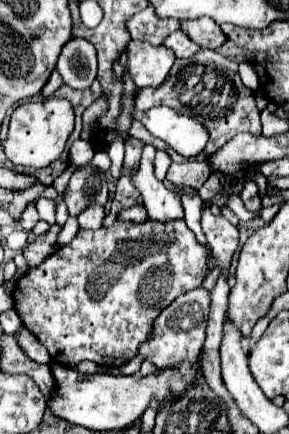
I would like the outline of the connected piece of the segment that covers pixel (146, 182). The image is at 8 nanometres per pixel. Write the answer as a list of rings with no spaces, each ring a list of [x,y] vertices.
[[[152,145],[144,147],[140,169],[132,177],[132,181],[138,187],[138,191],[142,193],[150,219],[154,219],[154,221],[182,219],[184,209],[180,203],[180,197],[174,195],[168,187],[164,187],[162,181],[158,181],[154,177],[154,153],[156,153],[156,149]]]

